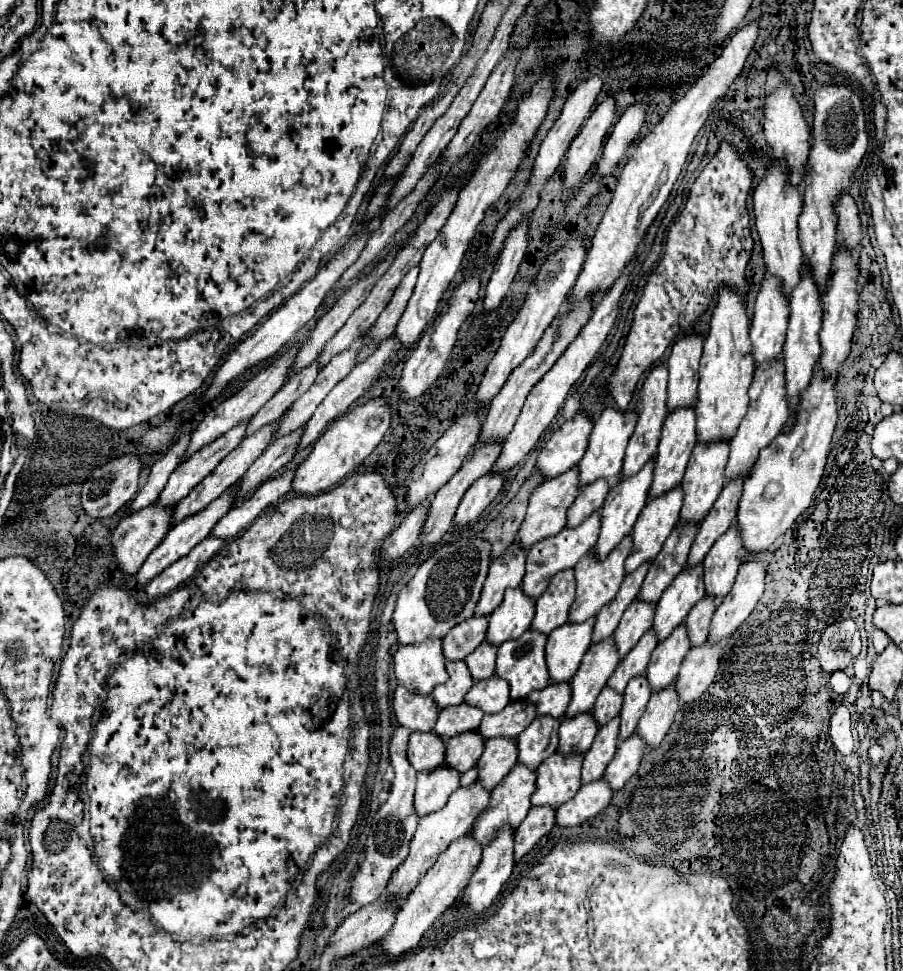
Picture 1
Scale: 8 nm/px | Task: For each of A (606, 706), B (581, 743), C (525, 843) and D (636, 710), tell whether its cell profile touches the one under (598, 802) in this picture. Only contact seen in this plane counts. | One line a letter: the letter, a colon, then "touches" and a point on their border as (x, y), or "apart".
A: apart
B: apart
C: touches (555, 816)
D: apart

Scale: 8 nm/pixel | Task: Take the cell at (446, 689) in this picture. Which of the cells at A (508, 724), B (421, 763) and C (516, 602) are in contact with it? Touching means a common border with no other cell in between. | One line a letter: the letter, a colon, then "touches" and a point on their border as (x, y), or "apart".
A: apart
B: apart
C: apart

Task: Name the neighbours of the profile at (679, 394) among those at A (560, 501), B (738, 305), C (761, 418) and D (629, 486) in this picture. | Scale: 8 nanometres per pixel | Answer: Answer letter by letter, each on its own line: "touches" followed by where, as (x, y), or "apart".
A: apart
B: touches (698, 370)
C: apart
D: apart

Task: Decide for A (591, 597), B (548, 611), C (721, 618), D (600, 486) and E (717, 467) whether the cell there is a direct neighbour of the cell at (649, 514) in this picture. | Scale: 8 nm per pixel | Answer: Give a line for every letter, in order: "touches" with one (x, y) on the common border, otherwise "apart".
A: touches (629, 553)
B: apart
C: apart
D: apart
E: touches (681, 503)

